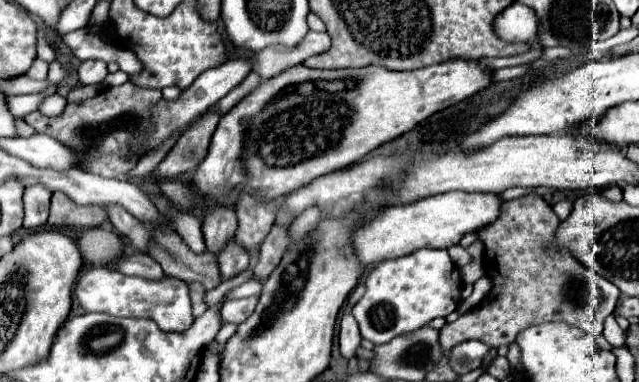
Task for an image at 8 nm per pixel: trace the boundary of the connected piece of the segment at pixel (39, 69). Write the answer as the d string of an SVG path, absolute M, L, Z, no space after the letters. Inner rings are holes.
M37 58L37 60L33 62L33 66L31 66L31 70L27 72L27 76L33 78L33 80L45 80L45 78L47 78L47 72L49 72L49 64Z

